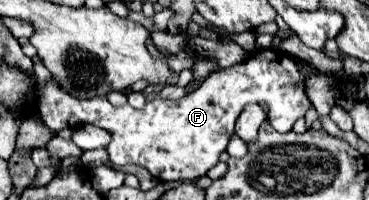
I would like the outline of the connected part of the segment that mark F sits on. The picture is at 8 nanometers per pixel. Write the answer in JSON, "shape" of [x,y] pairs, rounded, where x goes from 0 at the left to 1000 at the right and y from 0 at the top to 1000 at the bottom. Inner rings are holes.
{"shape":[[[691,250],[648,320],[577,360],[528,460],[491,500],[404,490],[393,550],[366,550],[350,520],[312,540],[285,480],[252,500],[198,490],[154,440],[138,400],[122,480],[106,500],[106,560],[117,610],[144,650],[203,640],[214,610],[257,620],[306,670],[290,740],[301,810],[350,810],[398,840],[425,900],[496,900],[556,880],[593,780],[615,750],[626,680],[637,670],[637,610],[659,540],[686,510],[729,520],[729,600],[751,660],[783,660],[805,590],[848,530],[832,460],[832,370],[854,350],[837,310],[805,310],[799,290],[745,250]]]}

